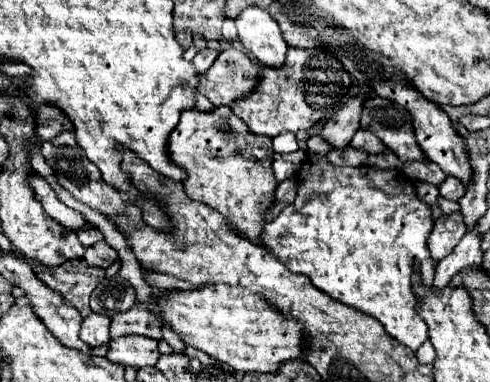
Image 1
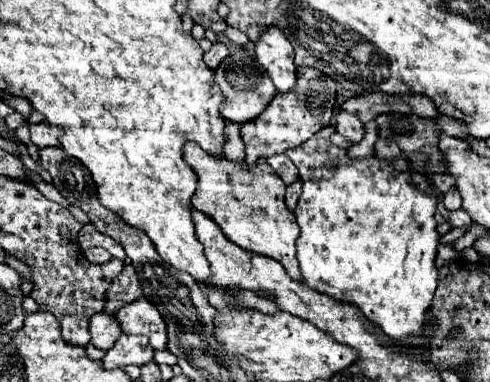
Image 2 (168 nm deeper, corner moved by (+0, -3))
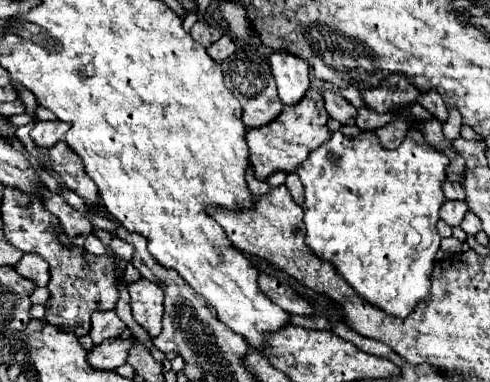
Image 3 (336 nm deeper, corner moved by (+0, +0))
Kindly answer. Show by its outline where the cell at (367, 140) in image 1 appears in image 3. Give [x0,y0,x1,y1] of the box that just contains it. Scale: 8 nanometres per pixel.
[322,90,358,124]

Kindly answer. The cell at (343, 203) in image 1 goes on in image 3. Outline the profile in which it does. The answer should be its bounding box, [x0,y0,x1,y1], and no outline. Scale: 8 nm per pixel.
[296,130,448,318]

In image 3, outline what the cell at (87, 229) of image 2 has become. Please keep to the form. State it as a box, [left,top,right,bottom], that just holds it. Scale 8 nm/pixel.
[110,236,134,262]

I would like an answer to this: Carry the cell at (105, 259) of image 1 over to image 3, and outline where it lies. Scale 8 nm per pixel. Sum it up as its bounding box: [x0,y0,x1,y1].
[84,234,106,256]

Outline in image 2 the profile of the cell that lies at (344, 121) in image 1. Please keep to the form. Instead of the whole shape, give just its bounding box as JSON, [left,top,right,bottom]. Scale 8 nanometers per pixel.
[342,93,390,123]

